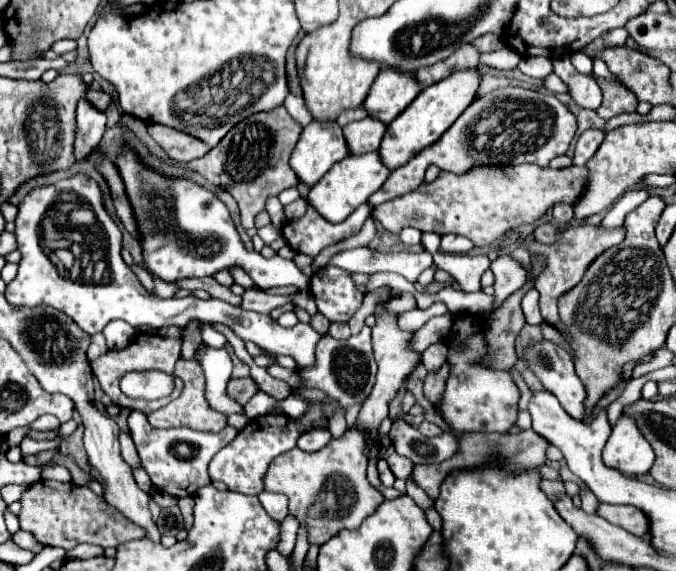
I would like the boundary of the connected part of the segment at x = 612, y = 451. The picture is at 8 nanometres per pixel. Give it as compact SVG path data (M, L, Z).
M622 415L612 427L602 459L608 467L624 475L644 475L654 463L654 451L640 433L636 421L630 419L630 415Z

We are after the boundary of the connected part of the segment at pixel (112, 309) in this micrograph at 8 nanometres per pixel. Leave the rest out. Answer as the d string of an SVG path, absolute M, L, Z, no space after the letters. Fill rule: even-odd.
M74 175L70 179L62 179L50 187L38 187L34 189L18 207L18 219L16 219L16 237L18 237L18 249L22 253L20 269L14 281L8 283L6 287L6 301L14 307L36 307L36 305L48 305L54 307L62 313L66 313L84 333L94 335L102 333L104 327L114 321L122 319L132 327L150 327L150 329L160 329L164 325L178 325L186 327L190 321L198 323L222 323L230 327L242 341L252 341L268 351L276 351L278 355L290 355L296 359L298 367L310 367L310 363L315 363L316 344L322 337L310 325L298 323L292 329L280 327L270 315L254 313L254 311L244 311L242 307L228 305L226 301L220 299L196 299L196 297L182 297L182 299L160 299L158 295L148 293L138 277L132 273L132 269L124 263L120 257L122 249L122 233L116 227L116 223L110 219L110 215L102 207L102 193L98 185L86 177L86 175ZM60 193L78 193L84 197L84 201L92 207L94 215L98 221L104 221L104 233L108 241L108 283L106 285L82 285L74 281L66 281L56 273L54 263L44 255L40 247L40 237L38 229L48 213L48 207L54 203L54 199Z

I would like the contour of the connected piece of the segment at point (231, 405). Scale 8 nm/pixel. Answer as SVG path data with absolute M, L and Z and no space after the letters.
M204 347L204 351L196 351L194 359L200 363L204 379L206 379L206 401L214 411L222 415L244 413L244 407L236 403L226 393L226 385L232 375L232 359L226 349Z

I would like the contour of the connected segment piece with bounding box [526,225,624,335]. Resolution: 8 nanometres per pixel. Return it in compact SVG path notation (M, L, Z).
M572 225L572 227L560 229L556 233L556 243L552 245L536 243L536 241L526 245L530 255L542 255L546 259L546 265L544 265L546 269L542 269L542 273L534 279L534 289L538 289L540 293L540 311L548 325L556 327L564 335L568 333L564 323L558 317L558 299L582 281L586 269L602 251L606 251L612 245L618 245L622 239L624 239L624 225L616 229L606 229L606 231L602 229L602 225Z

